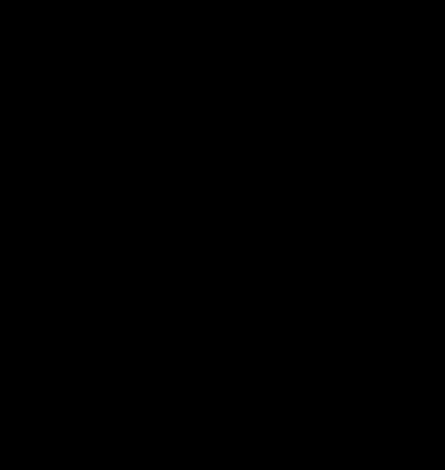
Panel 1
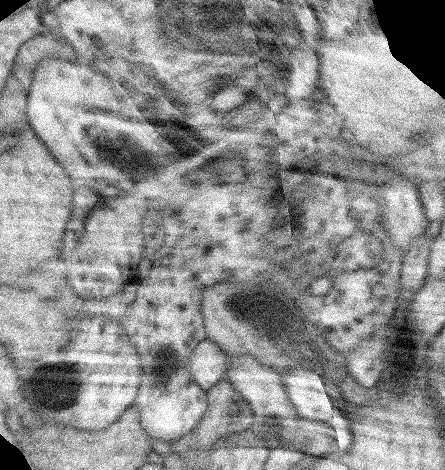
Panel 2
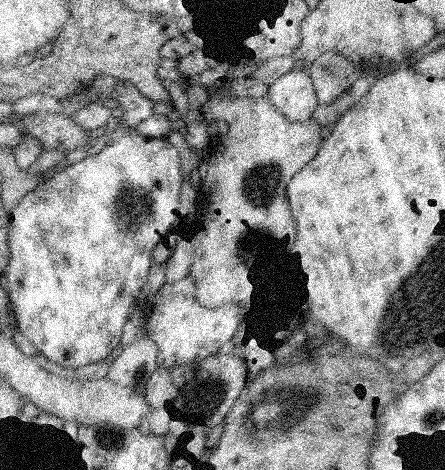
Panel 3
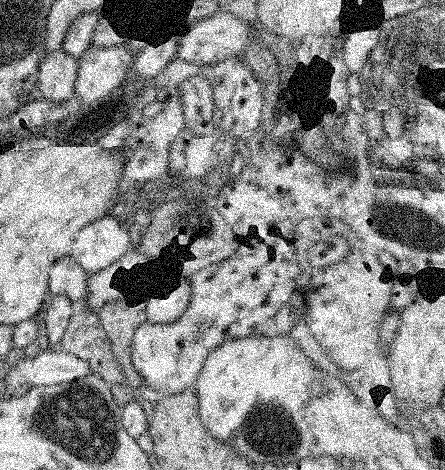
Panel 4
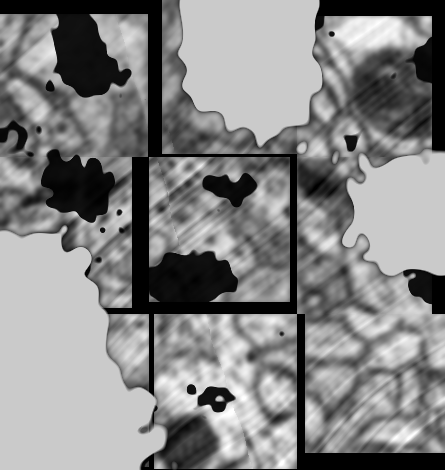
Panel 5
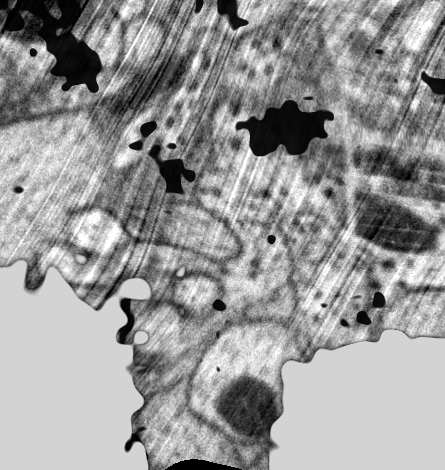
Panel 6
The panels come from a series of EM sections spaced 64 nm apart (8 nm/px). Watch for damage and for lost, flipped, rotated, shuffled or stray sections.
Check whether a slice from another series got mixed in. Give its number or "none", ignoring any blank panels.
3

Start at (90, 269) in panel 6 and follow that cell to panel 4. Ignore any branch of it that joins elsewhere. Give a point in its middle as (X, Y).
(66, 279)

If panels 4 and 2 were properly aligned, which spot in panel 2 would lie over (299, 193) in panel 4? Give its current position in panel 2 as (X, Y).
(229, 207)

